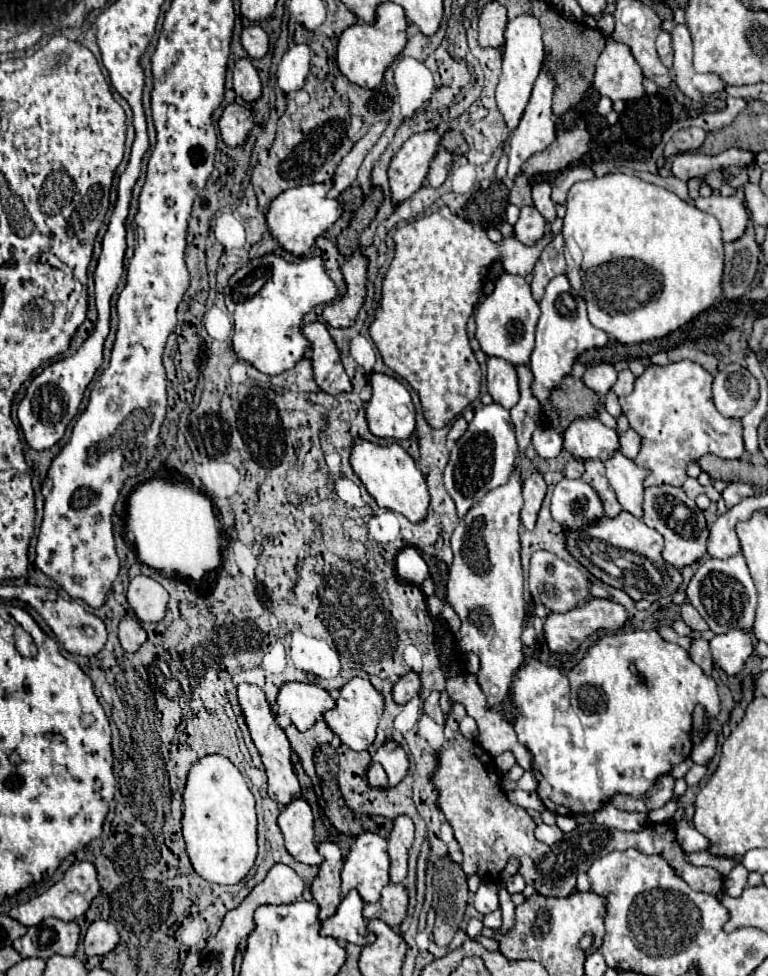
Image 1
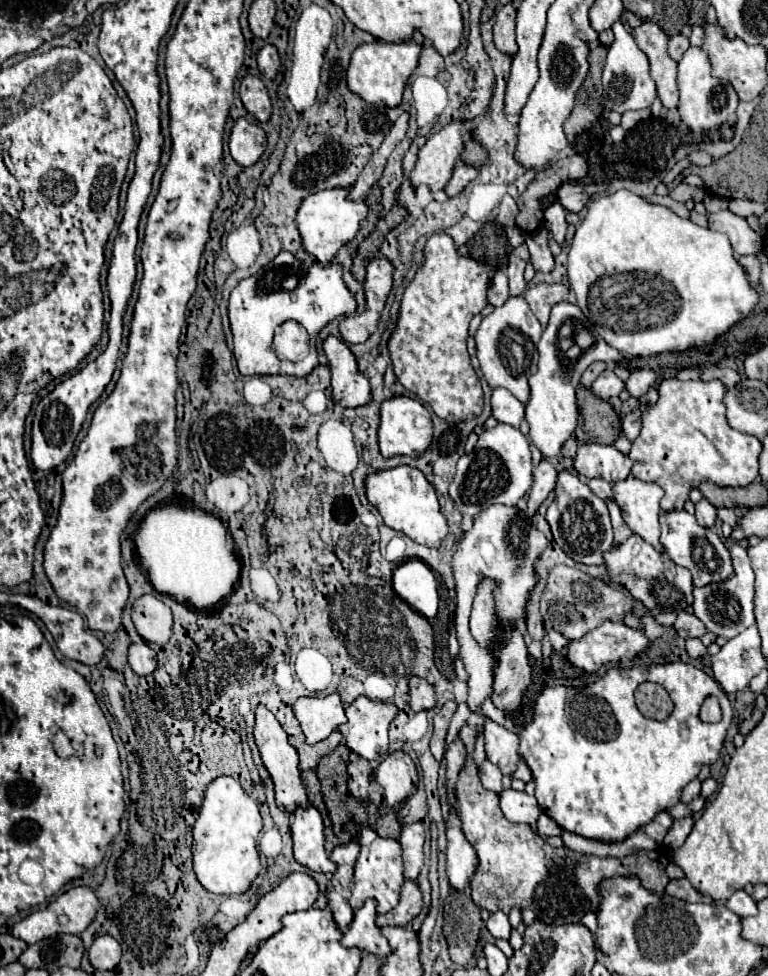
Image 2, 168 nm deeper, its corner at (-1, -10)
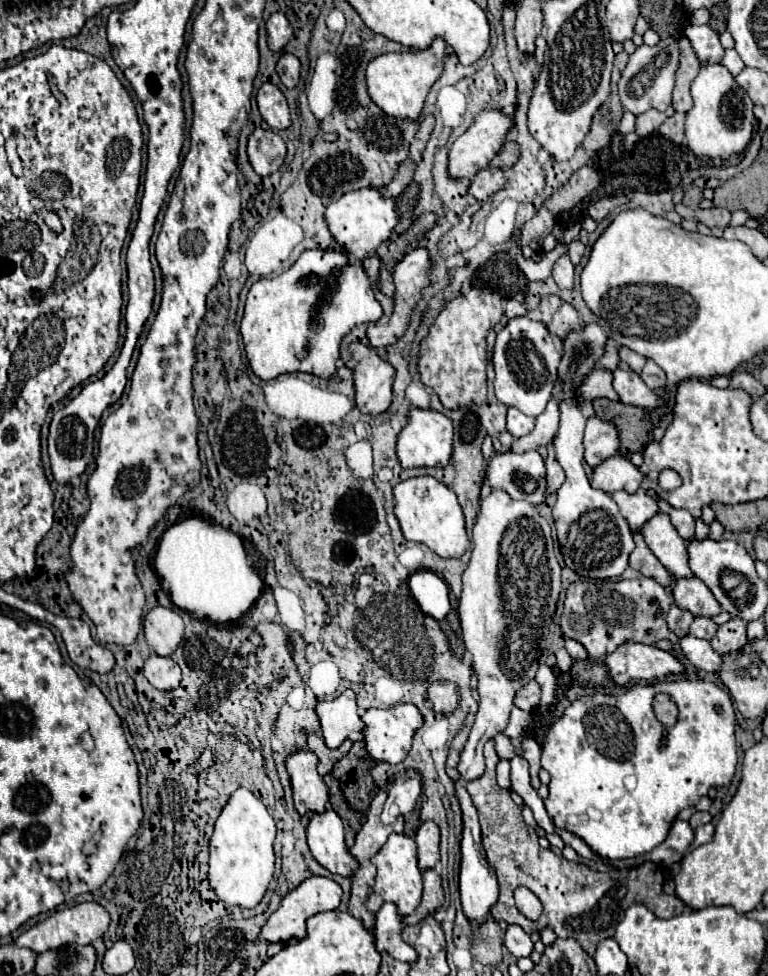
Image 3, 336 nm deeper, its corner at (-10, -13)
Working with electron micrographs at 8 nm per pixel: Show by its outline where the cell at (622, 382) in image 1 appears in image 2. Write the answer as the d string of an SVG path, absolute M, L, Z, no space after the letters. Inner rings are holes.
M634 369L630 373L630 379L626 381L626 391L630 393L630 397L642 399L648 387L654 385L654 381L656 381L656 373L652 369Z

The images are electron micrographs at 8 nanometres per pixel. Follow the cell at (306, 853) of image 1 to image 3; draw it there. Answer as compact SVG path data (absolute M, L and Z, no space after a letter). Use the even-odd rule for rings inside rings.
M335 810L313 814L307 826L307 842L315 860L333 874L353 876L359 862L345 846L345 828Z

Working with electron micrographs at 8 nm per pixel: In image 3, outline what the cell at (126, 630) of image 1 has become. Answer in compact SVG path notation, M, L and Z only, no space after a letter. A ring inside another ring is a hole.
M149 656L145 660L143 674L157 690L175 690L179 688L182 679L181 668L177 666L177 662L161 656Z

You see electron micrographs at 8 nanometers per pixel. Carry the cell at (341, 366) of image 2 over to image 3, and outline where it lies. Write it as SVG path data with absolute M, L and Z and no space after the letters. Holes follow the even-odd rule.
M351 344L349 346L357 366L355 374L355 406L363 414L381 414L391 406L393 398L393 380L395 368L383 360L375 348L365 344Z

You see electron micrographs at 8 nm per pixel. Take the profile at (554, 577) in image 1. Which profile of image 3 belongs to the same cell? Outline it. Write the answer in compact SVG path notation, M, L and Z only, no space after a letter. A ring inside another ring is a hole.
M633 578L633 580L619 580L619 582L575 582L569 586L567 596L565 596L565 608L561 614L561 630L565 638L577 640L581 642L587 652L589 658L593 660L605 660L607 654L615 652L615 648L619 648L625 642L641 642L641 644L649 644L655 646L659 640L671 640L673 644L679 640L669 628L667 628L667 612L669 606L673 604L673 596L667 594L667 590L651 580L651 578Z

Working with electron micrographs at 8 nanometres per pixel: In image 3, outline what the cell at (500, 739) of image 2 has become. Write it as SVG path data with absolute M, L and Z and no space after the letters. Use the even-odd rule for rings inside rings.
M515 756L511 760L511 790L515 790L525 804L531 808L537 824L547 832L553 834L555 832L555 824L553 820L547 816L547 810L543 806L543 800L539 798L537 790L531 786L531 776L529 776L529 762L523 756Z

